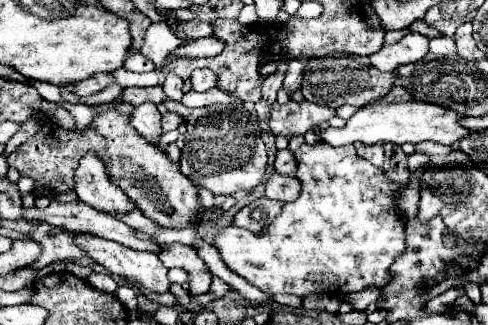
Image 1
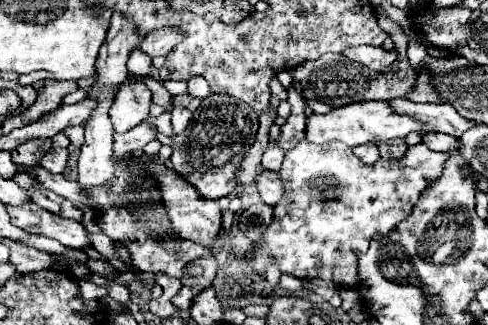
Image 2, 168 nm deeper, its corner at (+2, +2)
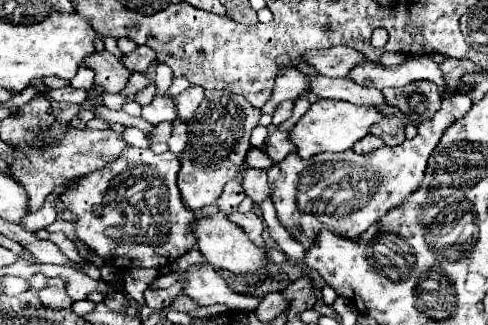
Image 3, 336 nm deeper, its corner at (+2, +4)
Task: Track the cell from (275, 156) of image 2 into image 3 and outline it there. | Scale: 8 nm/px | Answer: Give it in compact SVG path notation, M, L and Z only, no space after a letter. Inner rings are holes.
M252 147L246 155L246 163L250 167L260 167L260 169L270 169L274 163L272 159L268 157L268 153L264 149L258 149L258 147Z

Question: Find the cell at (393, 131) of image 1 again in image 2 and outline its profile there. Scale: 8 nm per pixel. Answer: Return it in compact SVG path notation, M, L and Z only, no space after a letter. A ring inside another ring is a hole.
M362 101L362 103L350 103L342 107L334 107L326 115L310 115L306 121L306 139L314 145L326 145L330 141L340 141L348 147L356 147L368 141L386 141L394 137L406 137L410 131L424 131L424 125L416 119L396 115L386 101Z

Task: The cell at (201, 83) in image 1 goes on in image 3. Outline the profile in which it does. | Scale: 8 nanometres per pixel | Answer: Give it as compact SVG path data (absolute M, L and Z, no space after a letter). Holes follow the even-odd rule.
M192 85L190 89L186 89L184 93L180 93L174 103L176 103L176 109L178 109L178 117L184 119L184 121L190 121L196 107L200 105L200 101L204 99L204 89L198 87L198 85Z

